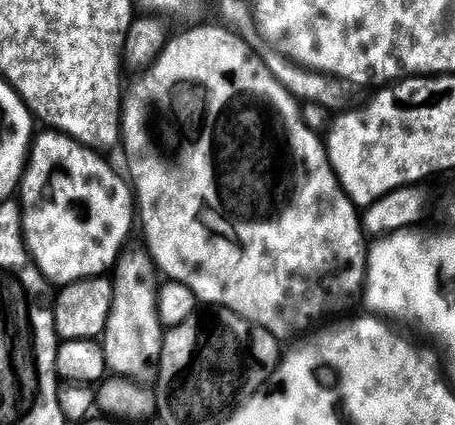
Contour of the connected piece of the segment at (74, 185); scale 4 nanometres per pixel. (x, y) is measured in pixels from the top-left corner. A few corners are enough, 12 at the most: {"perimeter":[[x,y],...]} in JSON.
{"perimeter":[[34,137],[23,241],[52,285],[99,278],[137,218],[126,179]]}

